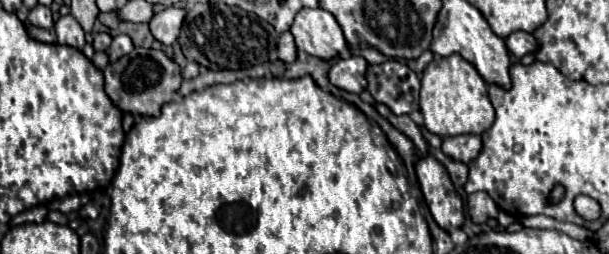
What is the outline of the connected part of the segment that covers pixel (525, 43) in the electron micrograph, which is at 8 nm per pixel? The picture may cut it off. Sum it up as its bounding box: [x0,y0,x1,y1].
[505,31,539,57]

